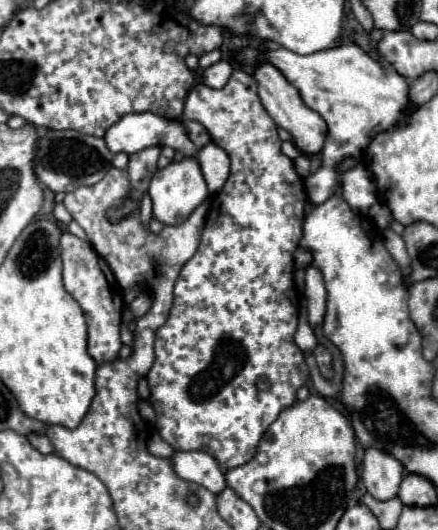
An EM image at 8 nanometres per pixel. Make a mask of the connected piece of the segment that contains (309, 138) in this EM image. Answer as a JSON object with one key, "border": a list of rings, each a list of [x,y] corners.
{"border":[[[264,62],[264,64],[256,66],[254,78],[258,82],[260,100],[262,100],[264,108],[266,108],[266,112],[272,116],[272,120],[292,134],[292,140],[294,140],[294,144],[298,146],[298,150],[302,154],[318,154],[322,150],[322,146],[324,146],[324,140],[326,140],[326,122],[324,122],[324,118],[320,118],[320,114],[310,110],[302,102],[298,90],[272,64]]]}

